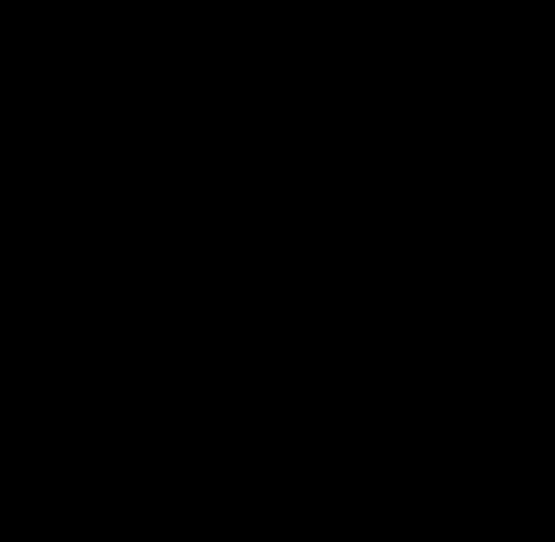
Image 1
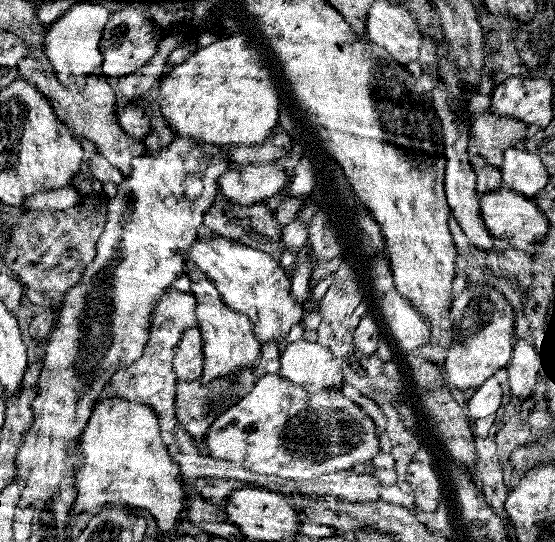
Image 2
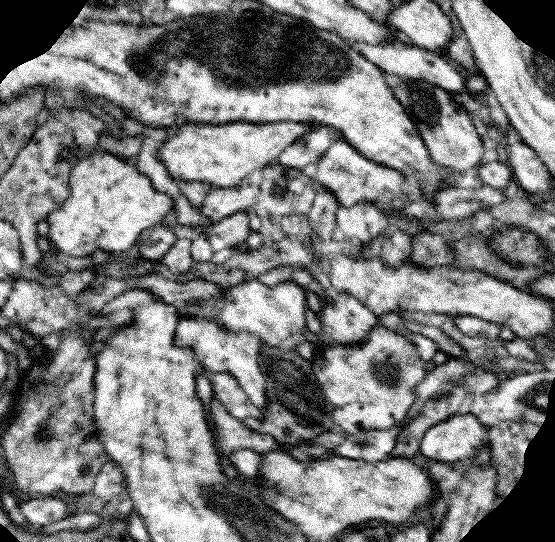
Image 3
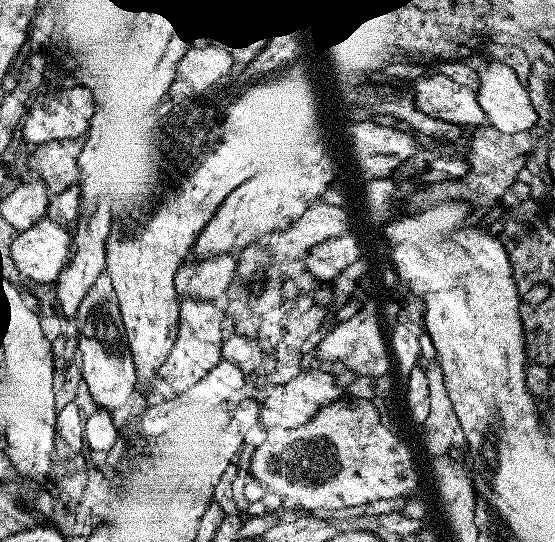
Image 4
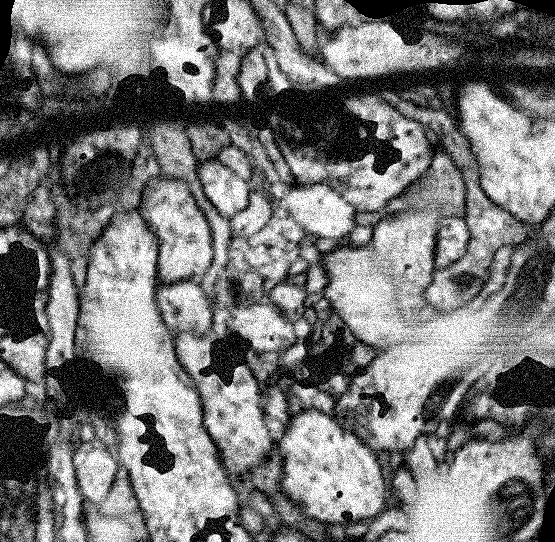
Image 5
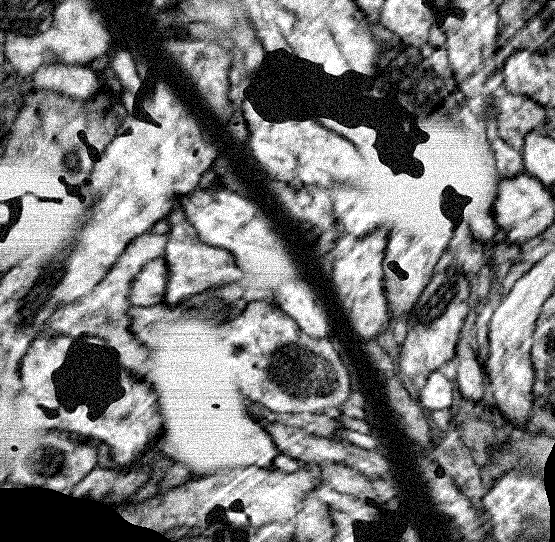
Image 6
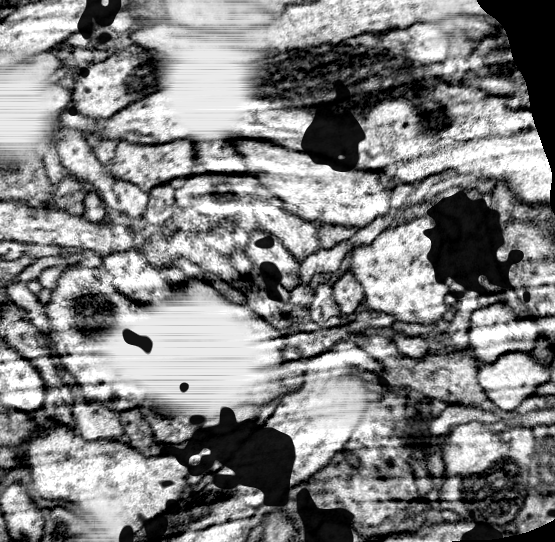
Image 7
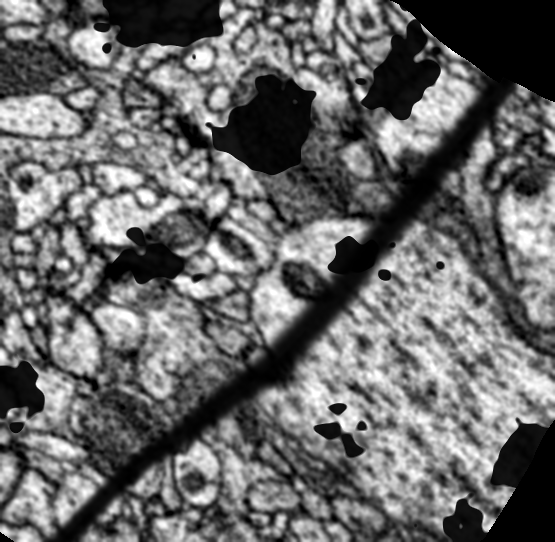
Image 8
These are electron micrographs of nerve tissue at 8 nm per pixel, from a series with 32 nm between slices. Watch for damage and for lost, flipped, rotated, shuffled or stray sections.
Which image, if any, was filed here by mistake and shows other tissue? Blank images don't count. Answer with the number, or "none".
8

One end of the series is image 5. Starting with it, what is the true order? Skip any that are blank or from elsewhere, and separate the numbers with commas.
5, 2, 6, 4, 7, 3

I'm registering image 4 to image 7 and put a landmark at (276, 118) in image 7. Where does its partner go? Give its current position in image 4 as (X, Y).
(175, 220)

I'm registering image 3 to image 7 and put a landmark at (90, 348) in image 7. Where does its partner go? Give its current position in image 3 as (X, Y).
(387, 398)

